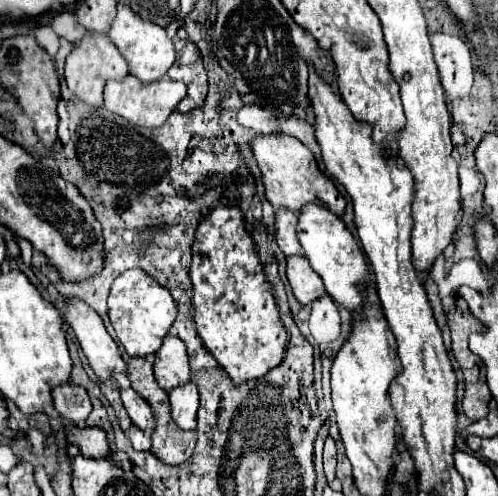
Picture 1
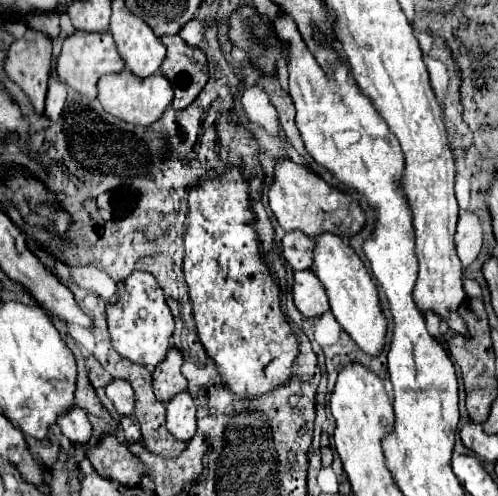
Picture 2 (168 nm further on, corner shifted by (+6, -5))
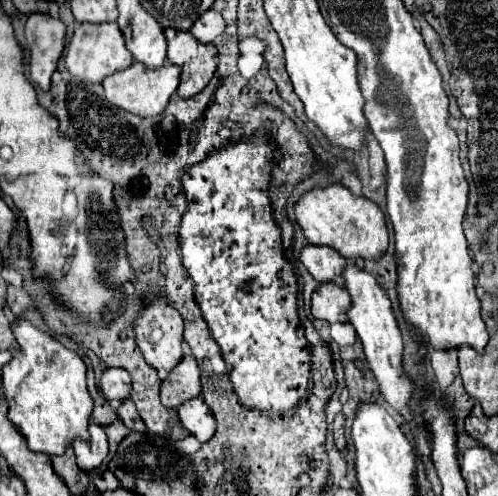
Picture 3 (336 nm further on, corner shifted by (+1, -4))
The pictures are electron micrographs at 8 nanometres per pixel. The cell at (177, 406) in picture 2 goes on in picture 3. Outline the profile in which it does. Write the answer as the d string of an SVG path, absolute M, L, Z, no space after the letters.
M201 396L191 398L189 402L183 402L181 408L177 408L177 414L183 428L187 428L199 442L207 442L213 436L215 418Z

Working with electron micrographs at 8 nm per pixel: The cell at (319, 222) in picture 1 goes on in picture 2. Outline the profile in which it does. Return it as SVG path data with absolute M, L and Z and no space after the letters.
M328 233L320 235L316 239L316 249L314 249L314 273L322 281L330 297L332 315L342 325L342 329L356 341L356 345L364 353L368 353L370 357L380 355L386 343L388 319L382 313L376 283L370 277L368 269L364 267L362 259L354 253L354 249L336 235L328 235Z

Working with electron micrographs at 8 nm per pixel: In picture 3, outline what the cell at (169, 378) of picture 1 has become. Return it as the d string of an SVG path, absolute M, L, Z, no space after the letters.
M187 354L161 382L161 402L167 408L177 408L185 400L197 398L199 394L201 394L199 368L197 368L195 358Z

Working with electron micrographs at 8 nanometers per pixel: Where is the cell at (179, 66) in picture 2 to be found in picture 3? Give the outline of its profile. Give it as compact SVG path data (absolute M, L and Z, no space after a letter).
M165 30L167 38L167 60L181 66L181 84L177 88L179 98L191 98L203 90L215 74L215 54L213 44L201 44L191 32Z

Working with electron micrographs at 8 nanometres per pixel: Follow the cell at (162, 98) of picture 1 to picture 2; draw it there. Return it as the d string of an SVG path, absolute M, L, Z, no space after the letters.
M124 69L116 75L104 75L98 81L98 101L102 103L104 111L116 115L118 119L124 119L126 123L136 123L142 127L148 127L156 119L160 119L164 109L172 103L172 97L174 97L174 89L162 73L154 73L146 79L140 79Z

